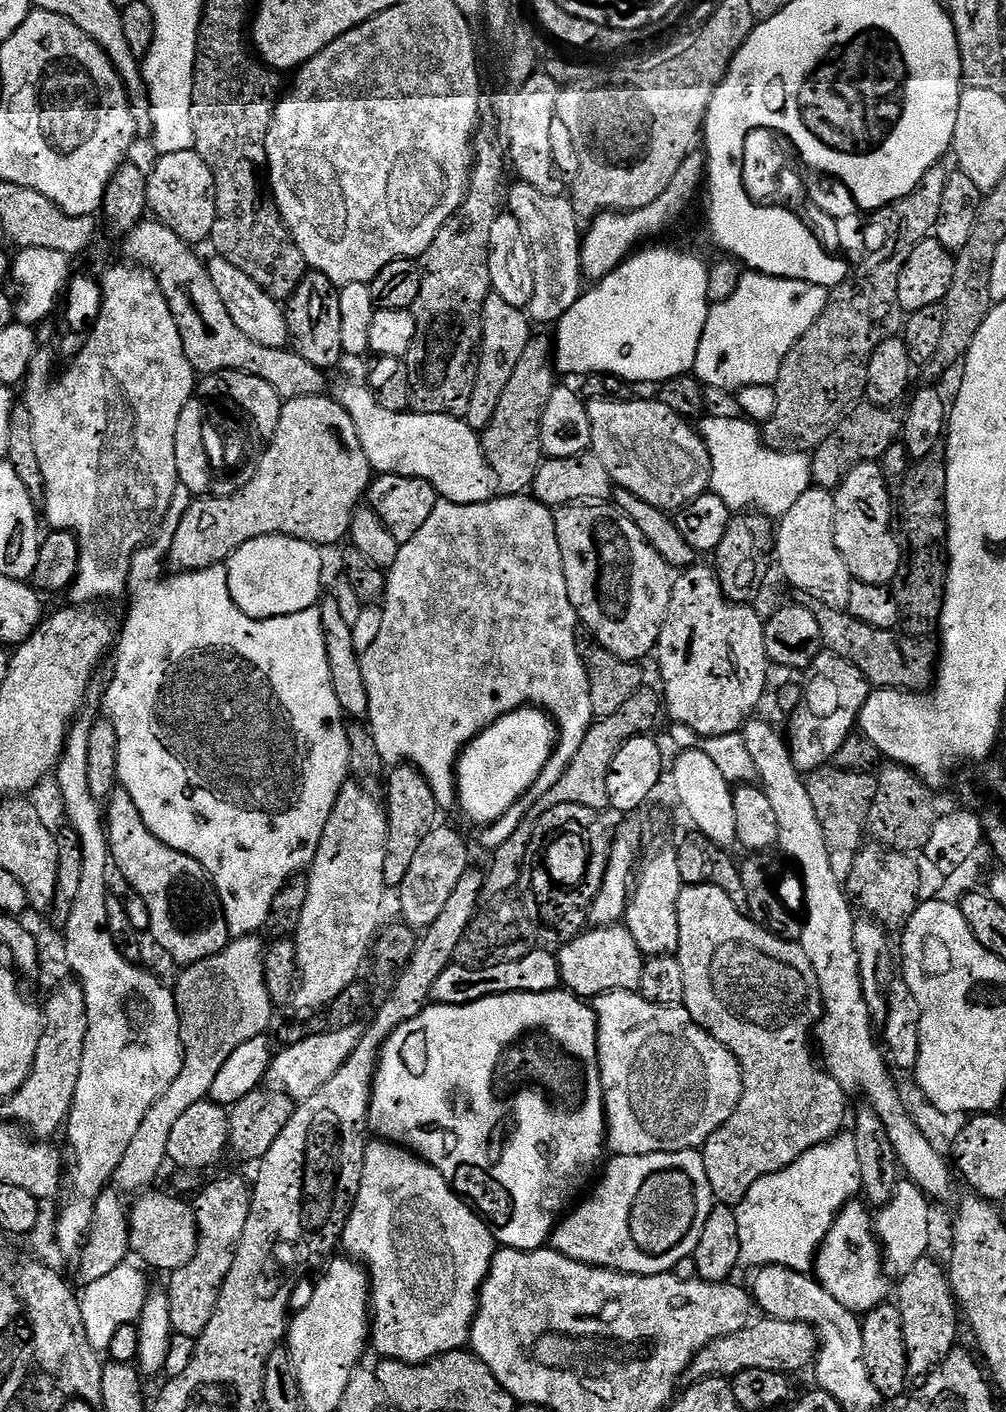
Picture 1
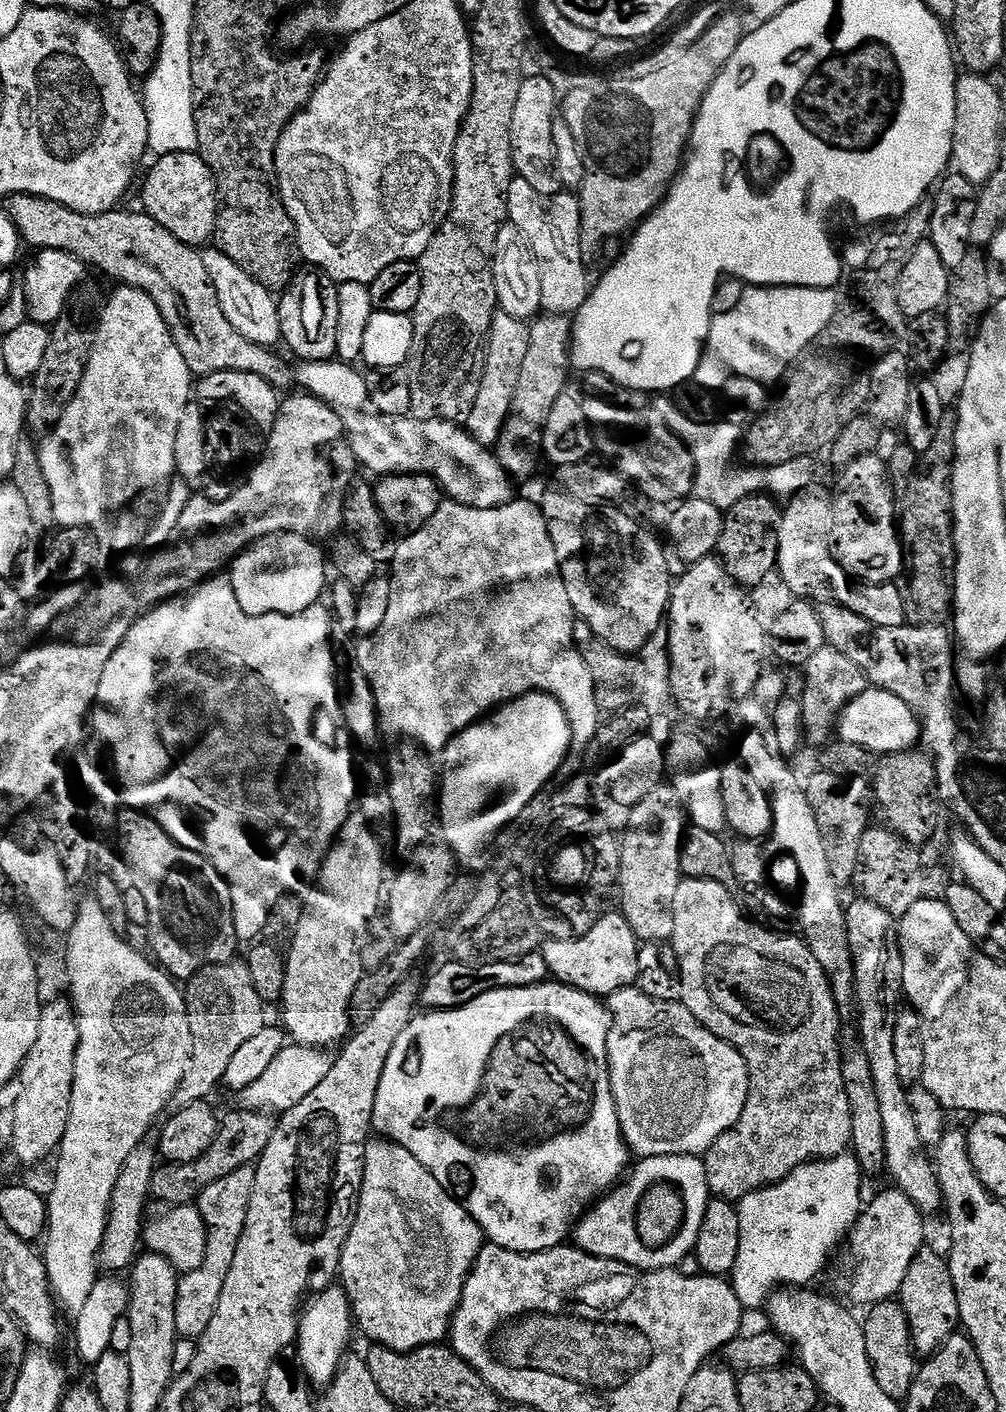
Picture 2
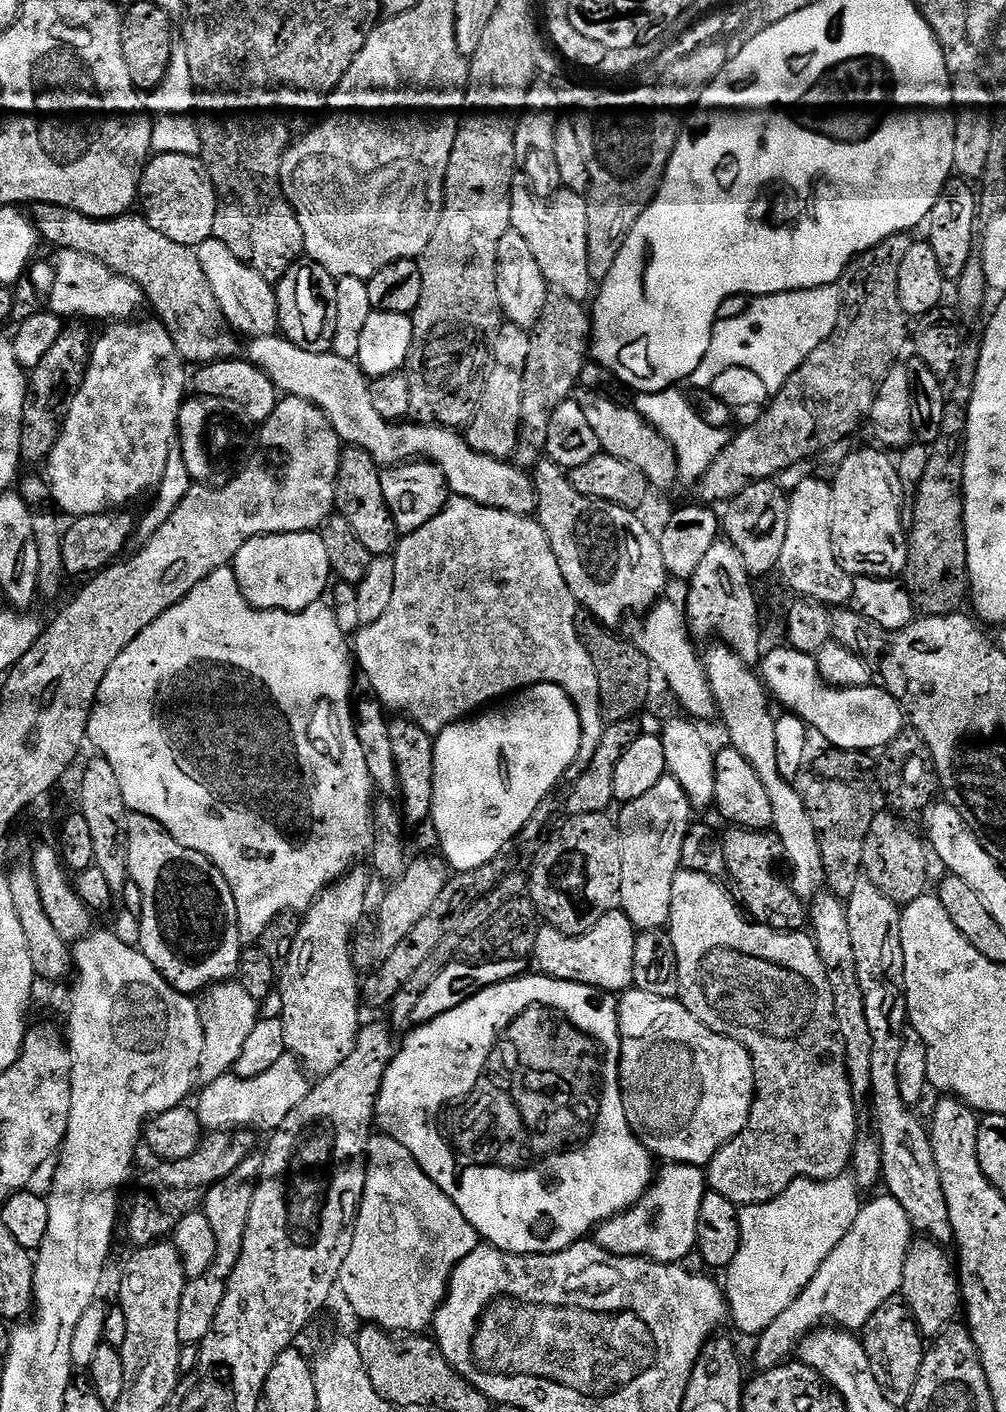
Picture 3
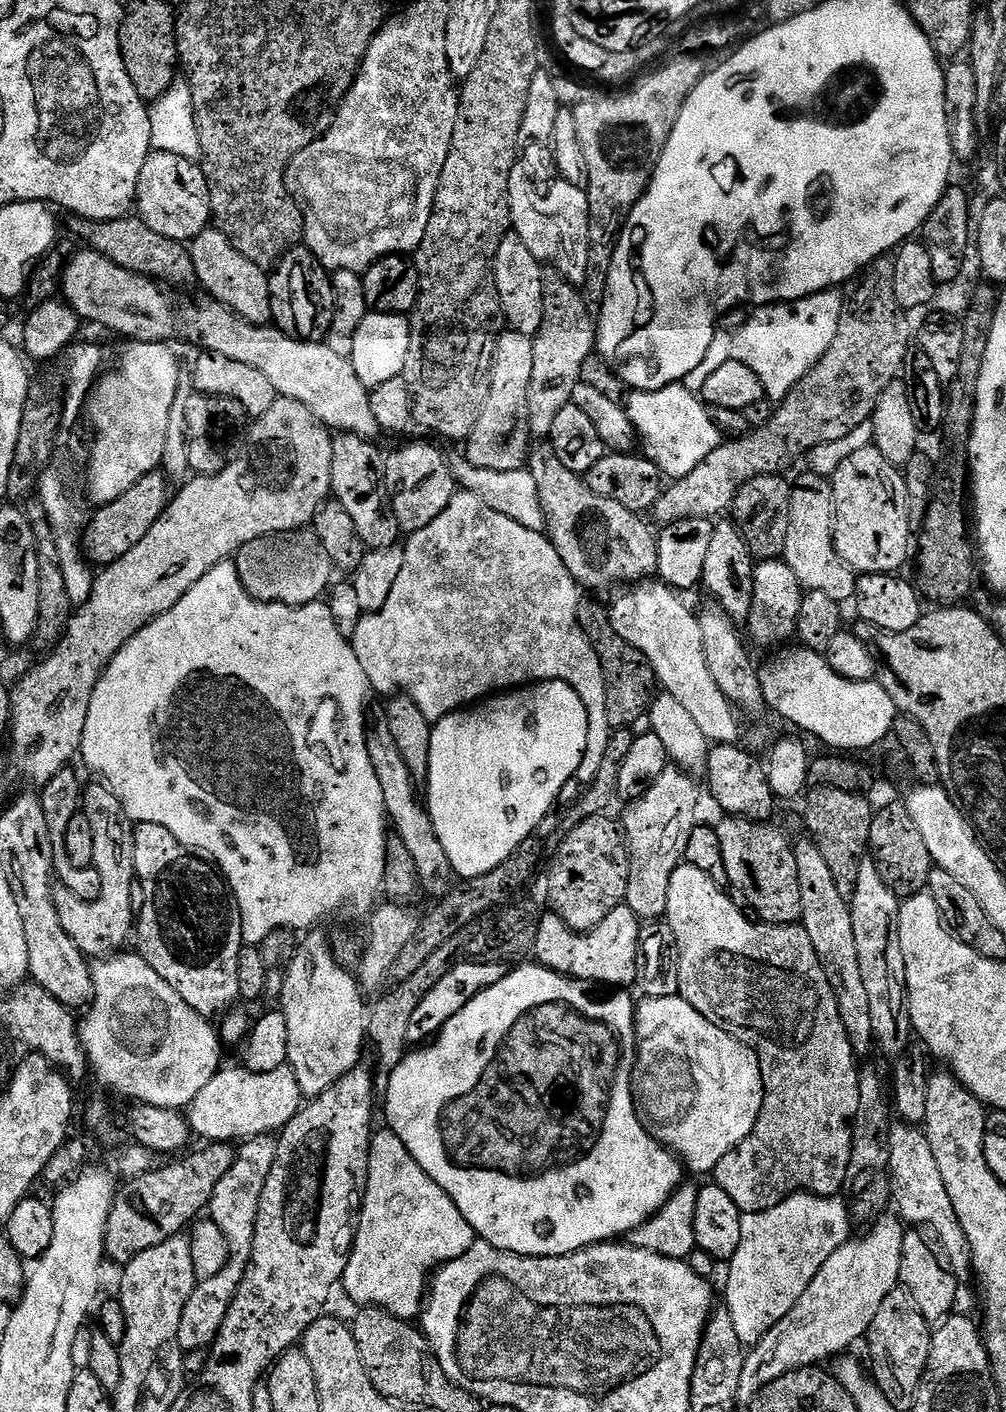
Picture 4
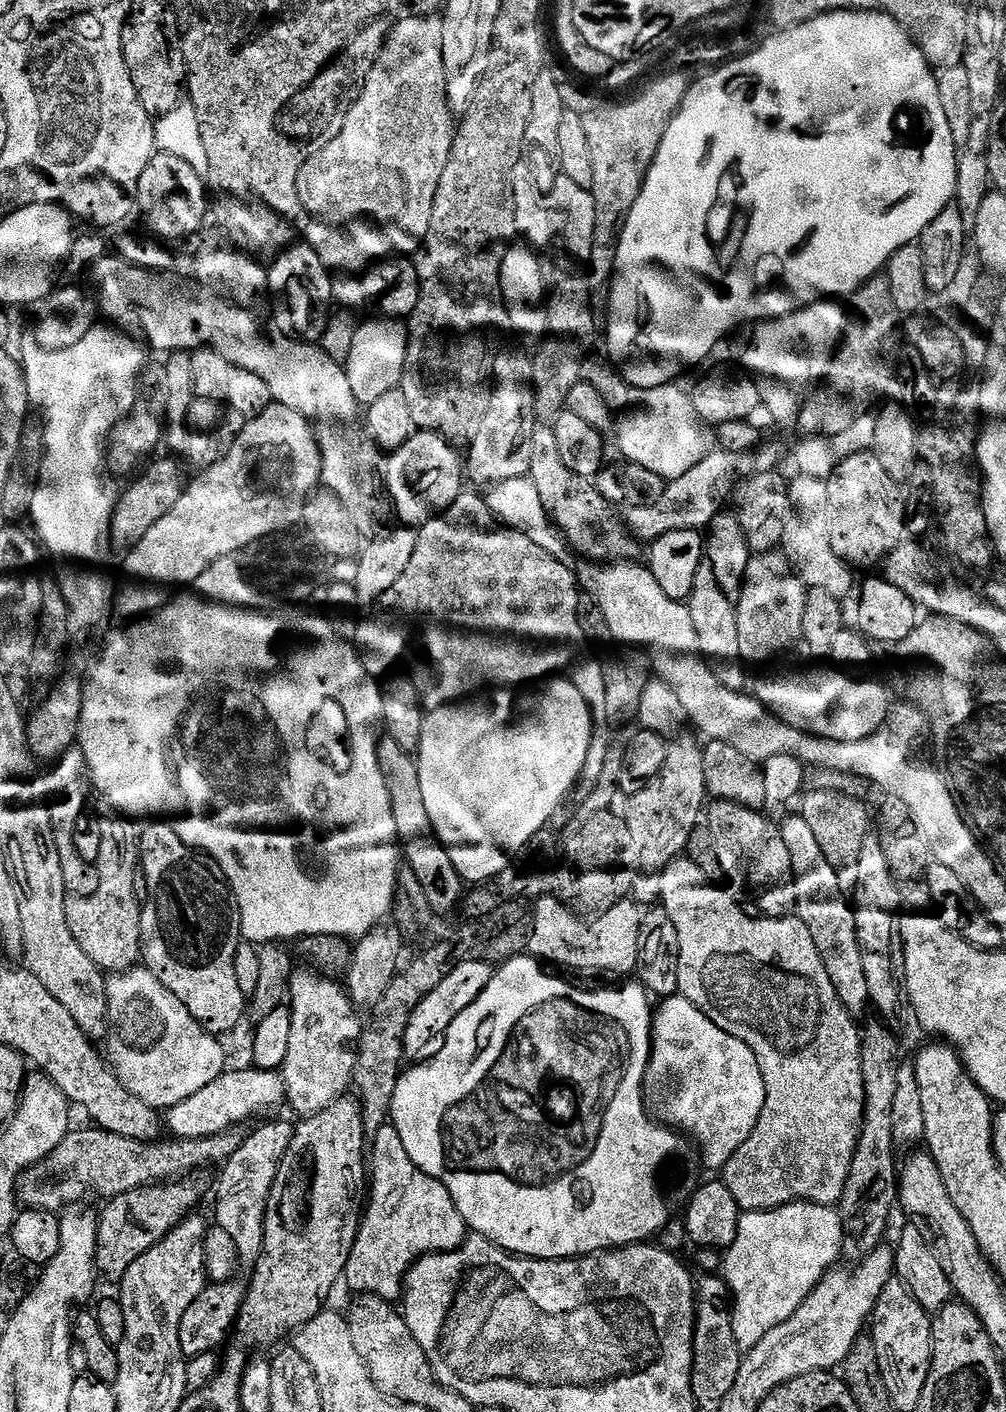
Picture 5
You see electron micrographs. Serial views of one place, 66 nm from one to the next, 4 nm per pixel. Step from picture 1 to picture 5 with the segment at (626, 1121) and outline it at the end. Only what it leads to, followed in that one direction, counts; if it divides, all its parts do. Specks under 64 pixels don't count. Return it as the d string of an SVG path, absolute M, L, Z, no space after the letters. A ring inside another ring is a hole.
M677 994L661 999L658 1007L655 1009L654 1023L650 1037L650 1057L651 1056L652 1061L647 1061L644 1074L644 1102L647 1111L651 1113L661 1125L671 1126L673 1129L679 1130L681 1133L691 1137L698 1145L698 1151L702 1157L702 1164L705 1169L716 1168L716 1170L723 1170L726 1166L726 1162L730 1162L730 1158L738 1150L738 1146L742 1146L742 1142L746 1142L746 1138L750 1138L750 1134L762 1114L762 1106L768 1097L766 1094L766 1082L762 1078L762 1070L758 1066L758 1058L754 1058L754 1050L750 1050L750 1046L746 1046L746 1042L742 1042L738 1038L726 1034L726 1030L722 1030L713 1020L706 1018L706 1014L702 1014L702 1010L698 1010L684 996Z

